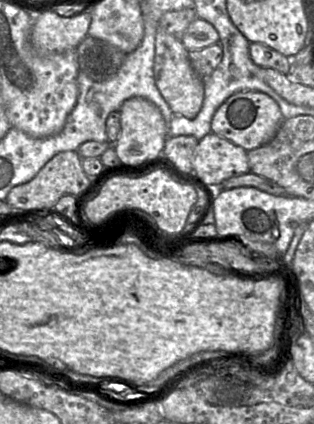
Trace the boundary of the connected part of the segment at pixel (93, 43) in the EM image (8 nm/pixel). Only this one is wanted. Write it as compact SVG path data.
M86 36L76 51L79 70L96 82L111 79L127 55L115 46L91 36Z

